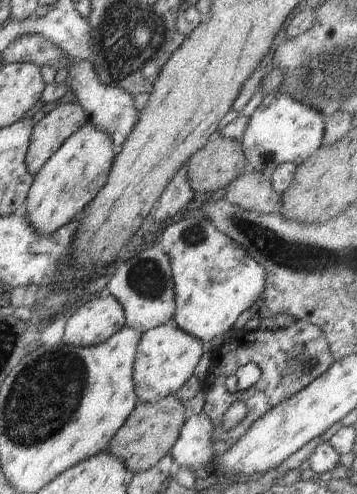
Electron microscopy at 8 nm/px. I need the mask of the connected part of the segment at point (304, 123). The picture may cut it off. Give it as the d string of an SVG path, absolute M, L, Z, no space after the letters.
M279 92L272 100L266 98L250 117L245 134L240 140L249 166L270 179L279 165L303 164L322 147L325 121L325 115L319 110L288 94Z

